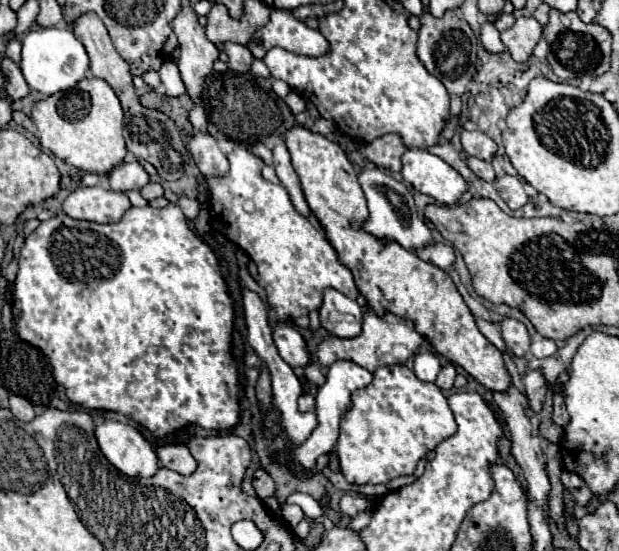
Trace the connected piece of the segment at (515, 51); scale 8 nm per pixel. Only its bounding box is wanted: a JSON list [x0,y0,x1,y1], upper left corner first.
[502,17,542,61]

